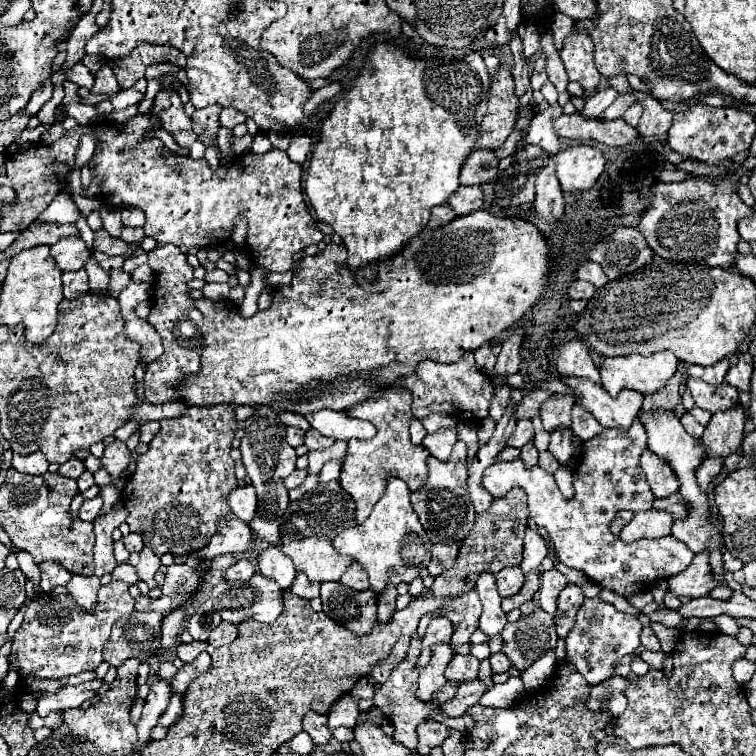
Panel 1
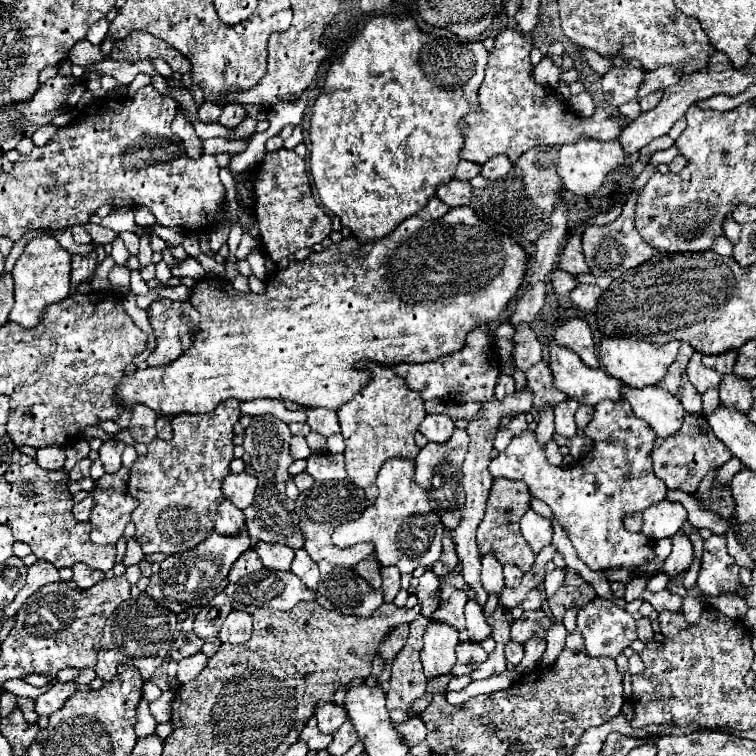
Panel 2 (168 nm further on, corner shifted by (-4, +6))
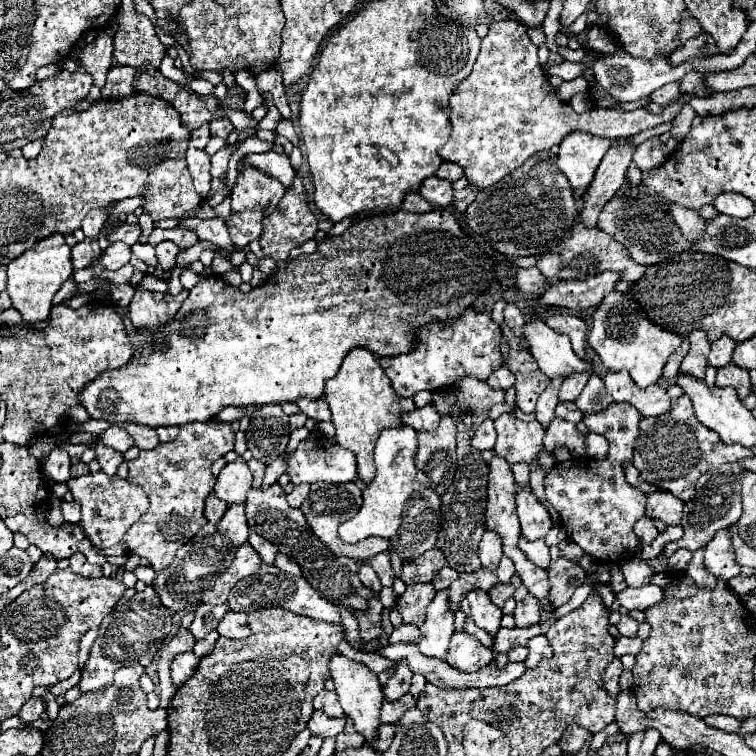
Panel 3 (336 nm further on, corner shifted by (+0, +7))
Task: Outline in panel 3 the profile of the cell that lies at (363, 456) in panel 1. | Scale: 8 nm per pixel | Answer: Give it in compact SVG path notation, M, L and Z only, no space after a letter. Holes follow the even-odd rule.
M352 349L338 375L334 379L328 379L326 383L326 401L332 411L332 423L336 427L336 443L356 455L358 463L358 479L362 483L372 483L376 477L374 467L374 445L382 429L402 427L402 411L414 411L414 399L404 399L396 395L392 389L390 379L384 375L384 369L380 367L378 359L368 349Z

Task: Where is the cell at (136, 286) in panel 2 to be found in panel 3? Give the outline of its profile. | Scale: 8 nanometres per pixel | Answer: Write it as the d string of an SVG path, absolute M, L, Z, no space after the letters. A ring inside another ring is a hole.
M116 241L116 243L108 245L108 249L102 253L100 261L102 261L102 265L104 265L106 269L110 269L110 271L118 271L118 269L124 267L126 263L130 263L130 257L132 257L130 247L128 247L126 243Z

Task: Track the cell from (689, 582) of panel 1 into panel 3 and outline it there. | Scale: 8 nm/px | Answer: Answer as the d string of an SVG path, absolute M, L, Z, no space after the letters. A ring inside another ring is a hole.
M726 529L714 535L714 539L704 547L704 555L706 555L704 559L706 571L712 573L716 579L728 581L730 577L736 577L740 573L740 565L736 563L736 555Z

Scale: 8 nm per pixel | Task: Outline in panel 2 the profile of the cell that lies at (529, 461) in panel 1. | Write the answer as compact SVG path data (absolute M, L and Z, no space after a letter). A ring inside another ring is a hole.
M544 406L540 408L540 420L538 420L538 428L536 428L536 436L540 444L546 444L554 434L554 408L552 406Z

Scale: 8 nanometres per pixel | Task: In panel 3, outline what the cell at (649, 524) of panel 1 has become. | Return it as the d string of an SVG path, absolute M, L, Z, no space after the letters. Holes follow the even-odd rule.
M652 491L648 493L648 503L646 503L646 517L658 519L664 525L680 525L682 521L682 507L684 503L676 499L668 491Z

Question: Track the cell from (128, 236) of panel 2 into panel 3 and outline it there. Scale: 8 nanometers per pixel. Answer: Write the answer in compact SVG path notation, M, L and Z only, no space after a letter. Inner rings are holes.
M134 243L130 249L132 249L132 255L134 255L134 257L142 259L142 261L144 261L144 263L148 263L150 267L158 265L154 245L150 245L150 243Z

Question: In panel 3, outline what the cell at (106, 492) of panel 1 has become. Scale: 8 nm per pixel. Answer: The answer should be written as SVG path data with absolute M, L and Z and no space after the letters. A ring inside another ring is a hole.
M98 443L98 445L94 447L94 451L96 451L96 459L98 459L98 463L100 463L102 471L104 471L106 475L110 475L110 477L112 477L112 475L116 473L118 465L124 461L122 453L114 451L112 447L108 447L108 445L104 445L104 443Z

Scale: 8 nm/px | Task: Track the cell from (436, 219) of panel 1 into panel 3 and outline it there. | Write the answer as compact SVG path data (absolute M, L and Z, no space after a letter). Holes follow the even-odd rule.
M412 193L412 195L406 195L406 199L404 199L404 203L402 203L400 209L410 211L410 213L428 213L434 207L420 193Z

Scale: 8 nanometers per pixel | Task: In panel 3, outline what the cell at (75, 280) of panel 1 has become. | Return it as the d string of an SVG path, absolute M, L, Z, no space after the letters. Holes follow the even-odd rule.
M84 239L84 241L76 243L72 247L72 265L74 265L74 271L84 269L86 265L90 265L100 255L102 255L102 249L98 247L96 239Z

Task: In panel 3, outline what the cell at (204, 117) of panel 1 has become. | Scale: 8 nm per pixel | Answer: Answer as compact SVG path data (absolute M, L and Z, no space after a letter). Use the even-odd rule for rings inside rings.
M204 123L204 125L198 127L198 129L194 129L194 131L190 133L190 137L192 137L192 143L196 143L196 147L204 149L206 143L210 141L210 127L208 127L208 123Z

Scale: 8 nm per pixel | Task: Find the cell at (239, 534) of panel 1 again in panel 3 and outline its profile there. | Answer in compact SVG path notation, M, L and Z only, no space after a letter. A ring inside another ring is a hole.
M214 493L206 499L206 509L204 509L204 513L206 513L206 519L208 519L212 525L216 525L216 523L224 517L226 509L228 509L228 503L216 499Z

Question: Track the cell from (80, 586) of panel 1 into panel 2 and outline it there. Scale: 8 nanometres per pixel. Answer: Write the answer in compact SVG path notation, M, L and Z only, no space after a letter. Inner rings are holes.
M82 562L74 564L72 570L74 570L74 578L72 578L72 580L74 580L76 584L80 584L82 590L88 590L90 586L98 584L100 580L104 580L104 572L100 572L100 570L92 570L92 568L88 568L88 566L82 564Z

